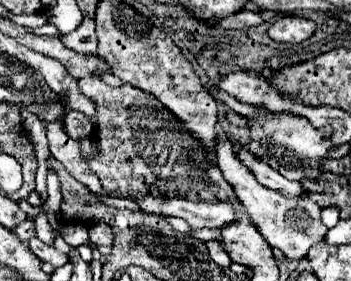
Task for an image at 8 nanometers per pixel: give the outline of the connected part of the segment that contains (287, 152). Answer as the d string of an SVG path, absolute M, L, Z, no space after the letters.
M258 108L258 114L266 116L264 122L258 122L258 118L254 116L246 116L248 124L250 124L250 152L266 162L270 168L278 170L284 178L288 180L320 180L324 176L324 172L320 170L320 162L328 158L328 150L334 148L332 144L332 128L324 126L324 128L314 128L304 116L296 116L292 112L280 112L280 114L272 114L266 108Z

